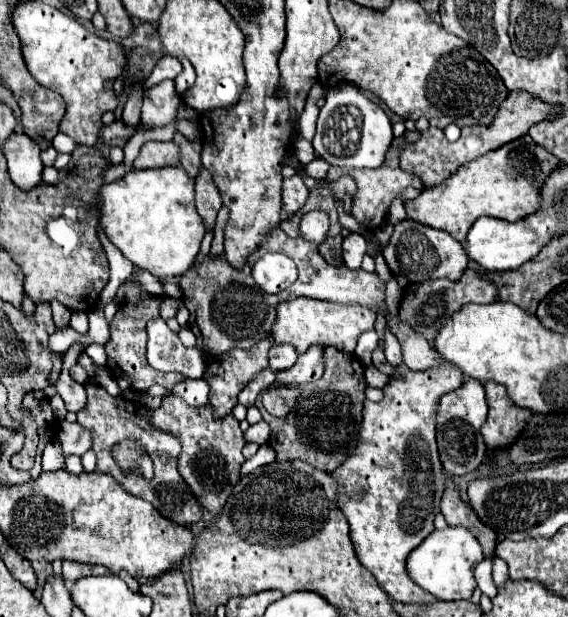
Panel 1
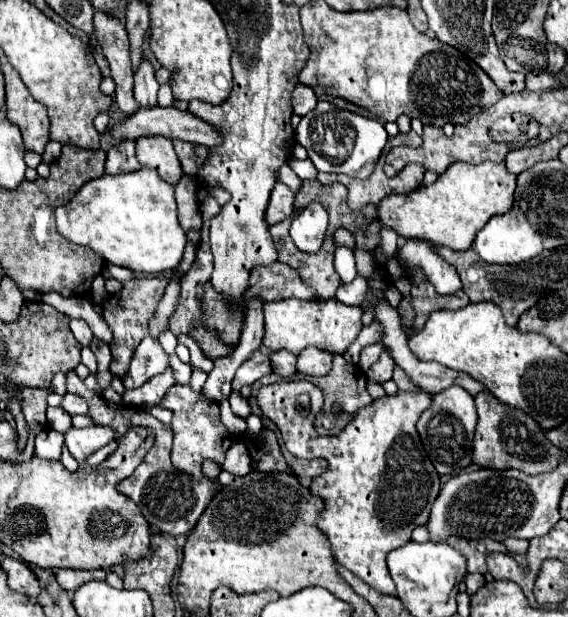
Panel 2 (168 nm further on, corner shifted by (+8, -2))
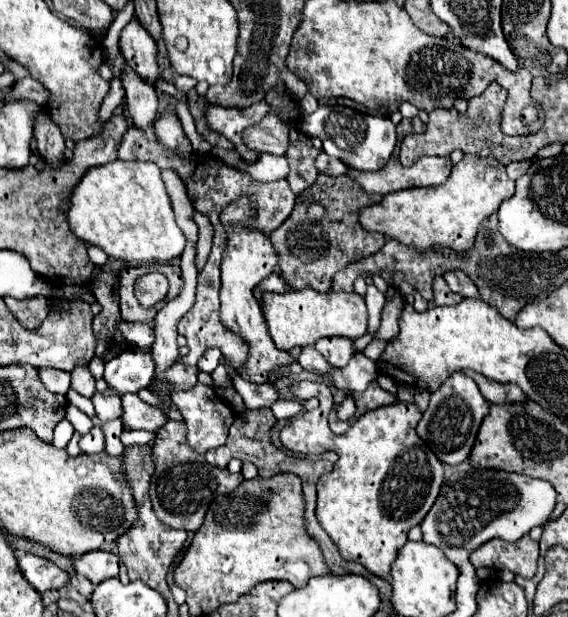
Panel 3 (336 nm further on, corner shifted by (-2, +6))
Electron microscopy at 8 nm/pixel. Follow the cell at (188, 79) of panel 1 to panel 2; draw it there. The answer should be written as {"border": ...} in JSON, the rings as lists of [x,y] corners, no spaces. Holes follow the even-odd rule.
{"border":[[[173,80],[161,84],[159,88],[159,106],[173,106],[173,92],[171,92]]]}

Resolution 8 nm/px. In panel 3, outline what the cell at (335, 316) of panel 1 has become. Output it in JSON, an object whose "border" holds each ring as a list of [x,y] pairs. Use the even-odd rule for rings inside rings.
{"border":[[[311,288],[289,290],[283,294],[263,294],[263,314],[269,326],[269,334],[279,350],[291,350],[295,346],[311,346],[325,336],[359,338],[367,330],[365,300],[351,292],[317,292]]]}

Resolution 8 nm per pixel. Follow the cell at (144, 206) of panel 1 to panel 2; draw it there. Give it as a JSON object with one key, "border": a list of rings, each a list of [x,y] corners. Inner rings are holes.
{"border":[[[149,168],[89,180],[69,204],[55,208],[55,218],[67,240],[91,248],[109,264],[145,274],[175,270],[187,244],[187,232],[177,220],[173,186]]]}

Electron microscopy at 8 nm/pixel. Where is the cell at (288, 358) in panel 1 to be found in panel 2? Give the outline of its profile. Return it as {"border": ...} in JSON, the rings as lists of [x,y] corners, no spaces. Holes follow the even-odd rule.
{"border":[[[277,350],[277,352],[271,352],[269,354],[269,360],[271,360],[271,368],[275,374],[279,376],[291,376],[295,374],[295,354],[287,352],[287,350]]]}

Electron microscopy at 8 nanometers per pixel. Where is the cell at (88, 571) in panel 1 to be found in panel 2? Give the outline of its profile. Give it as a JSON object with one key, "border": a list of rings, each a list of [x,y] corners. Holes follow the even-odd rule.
{"border":[[[57,570],[57,582],[67,592],[77,590],[81,584],[91,580],[105,580],[105,570]]]}

